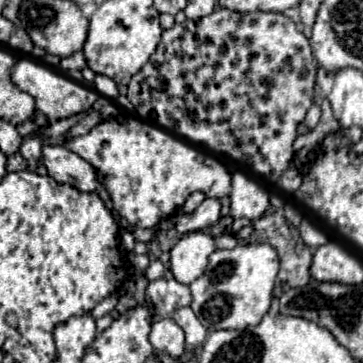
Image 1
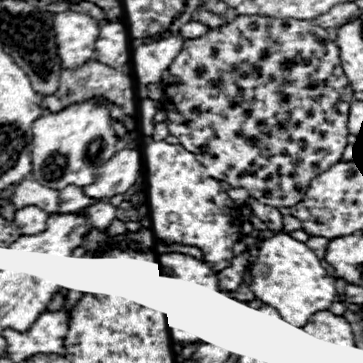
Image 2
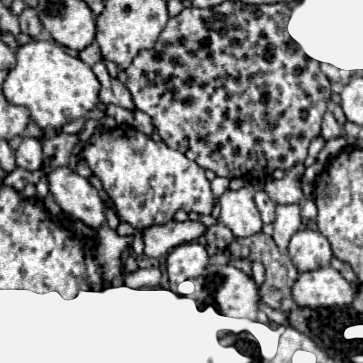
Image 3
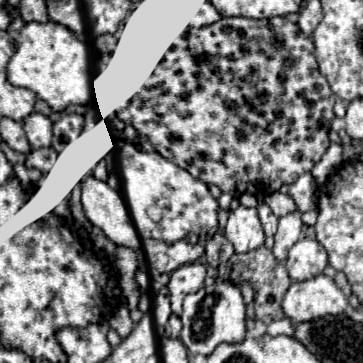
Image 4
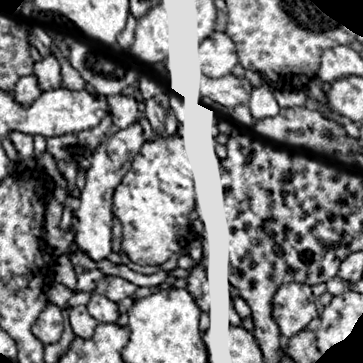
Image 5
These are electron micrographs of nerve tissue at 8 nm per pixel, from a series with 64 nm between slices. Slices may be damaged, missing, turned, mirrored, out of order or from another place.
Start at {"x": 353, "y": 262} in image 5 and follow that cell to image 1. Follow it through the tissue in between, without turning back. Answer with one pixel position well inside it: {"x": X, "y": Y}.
{"x": 201, "y": 1}

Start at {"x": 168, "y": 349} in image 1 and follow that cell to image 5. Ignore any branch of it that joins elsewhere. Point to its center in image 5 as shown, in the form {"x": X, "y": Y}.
{"x": 26, "y": 90}

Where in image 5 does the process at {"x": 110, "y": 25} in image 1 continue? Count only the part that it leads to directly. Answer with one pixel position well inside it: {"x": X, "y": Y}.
{"x": 294, "y": 306}

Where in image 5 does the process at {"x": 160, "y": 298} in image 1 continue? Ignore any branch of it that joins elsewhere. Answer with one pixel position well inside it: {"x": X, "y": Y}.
{"x": 71, "y": 79}

